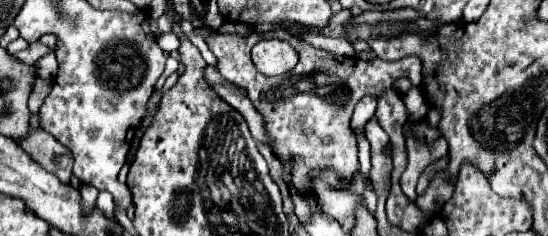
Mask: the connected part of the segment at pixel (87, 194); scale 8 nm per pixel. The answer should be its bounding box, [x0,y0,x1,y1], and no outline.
[80,184,98,212]

